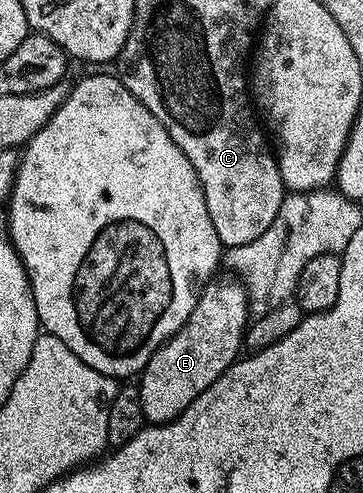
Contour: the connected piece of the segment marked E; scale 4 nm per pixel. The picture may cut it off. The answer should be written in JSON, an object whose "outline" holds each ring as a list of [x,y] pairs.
{"outline":[[[219,275],[208,281],[197,299],[197,307],[193,307],[193,315],[185,319],[183,326],[152,355],[143,369],[137,384],[144,422],[162,427],[165,422],[172,421],[177,415],[181,415],[181,411],[185,411],[185,407],[194,405],[195,400],[203,396],[203,392],[209,389],[214,381],[218,381],[219,376],[226,373],[230,365],[236,364],[240,356],[239,348],[242,350],[245,345],[245,334],[249,324],[249,298],[242,281],[231,275],[226,276]]]}

